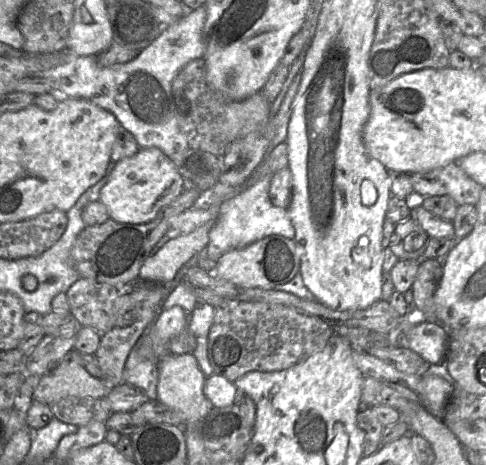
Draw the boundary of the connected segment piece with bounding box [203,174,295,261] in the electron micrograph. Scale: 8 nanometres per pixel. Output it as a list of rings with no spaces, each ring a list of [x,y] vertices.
[[[273,174],[248,182],[234,196],[225,200],[218,211],[217,219],[208,232],[208,243],[203,249],[210,259],[217,261],[225,252],[247,246],[263,237],[277,234],[294,239],[295,228],[288,209],[274,206],[269,198],[270,180]]]

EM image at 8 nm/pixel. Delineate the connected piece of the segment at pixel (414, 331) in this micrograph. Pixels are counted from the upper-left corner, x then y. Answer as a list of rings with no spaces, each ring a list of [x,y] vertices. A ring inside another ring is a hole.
[[[422,320],[407,331],[407,347],[430,364],[445,361],[447,329],[438,322]]]

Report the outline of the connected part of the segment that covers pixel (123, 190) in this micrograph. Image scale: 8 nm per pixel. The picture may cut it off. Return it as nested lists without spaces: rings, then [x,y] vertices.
[[[140,148],[135,155],[115,163],[109,180],[100,190],[99,201],[107,207],[110,218],[117,222],[147,223],[184,191],[183,183],[174,162],[162,150]]]

